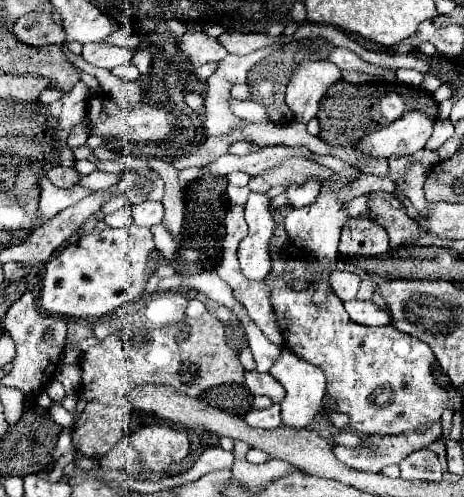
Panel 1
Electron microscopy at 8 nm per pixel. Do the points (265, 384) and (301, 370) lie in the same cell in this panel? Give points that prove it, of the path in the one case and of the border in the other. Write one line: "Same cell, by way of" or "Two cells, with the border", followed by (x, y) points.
Two cells, with the border (269, 372), (285, 388), (286, 395), (280, 404)

